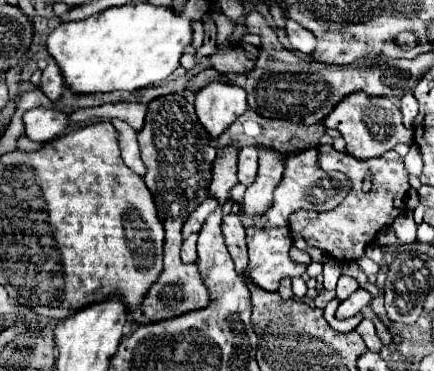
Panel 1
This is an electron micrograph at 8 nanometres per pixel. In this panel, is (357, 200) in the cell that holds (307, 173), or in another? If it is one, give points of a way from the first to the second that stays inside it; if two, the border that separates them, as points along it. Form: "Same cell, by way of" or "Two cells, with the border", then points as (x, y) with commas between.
Two cells, with the border (288, 225), (290, 215), (296, 211), (331, 211), (338, 207), (340, 203), (343, 203), (344, 199), (349, 195), (352, 180), (344, 172), (320, 168)

